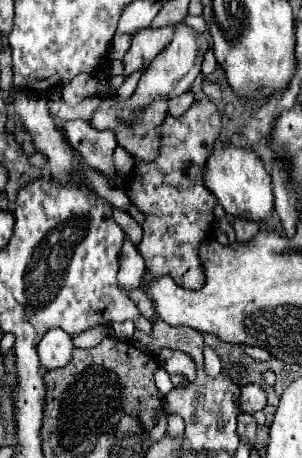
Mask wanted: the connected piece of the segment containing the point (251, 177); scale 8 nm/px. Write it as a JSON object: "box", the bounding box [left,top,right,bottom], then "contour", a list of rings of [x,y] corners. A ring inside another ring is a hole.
{"box":[204,144,274,220],"contour":[[[232,144],[214,148],[206,160],[204,184],[228,214],[248,218],[248,220],[266,220],[274,212],[270,174],[266,172],[266,166],[260,160],[260,156],[250,148],[240,148]]]}

